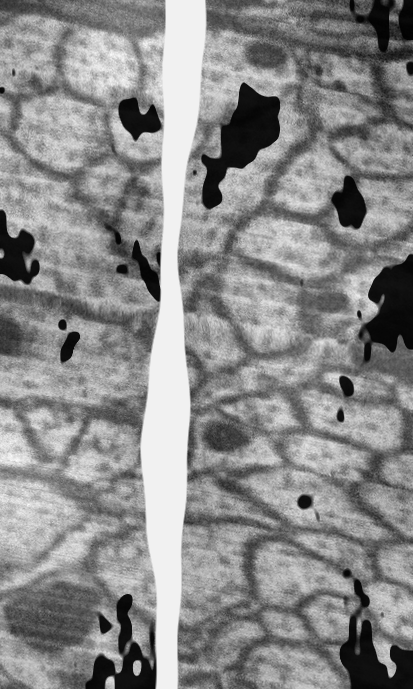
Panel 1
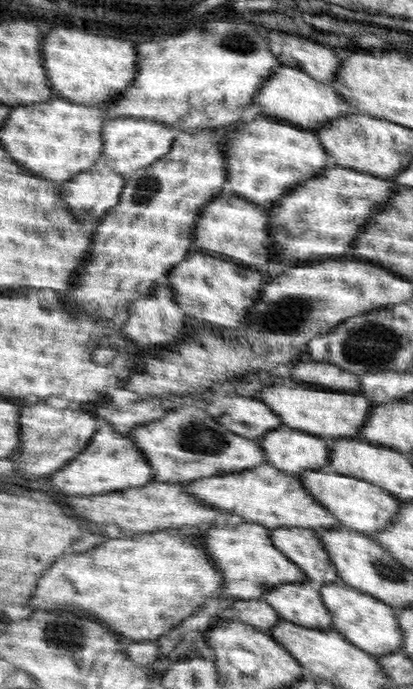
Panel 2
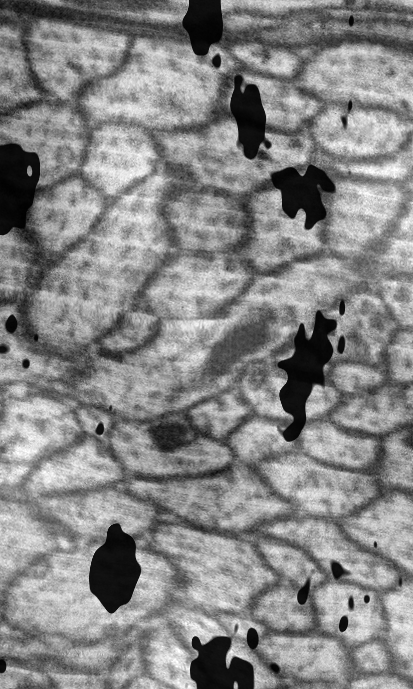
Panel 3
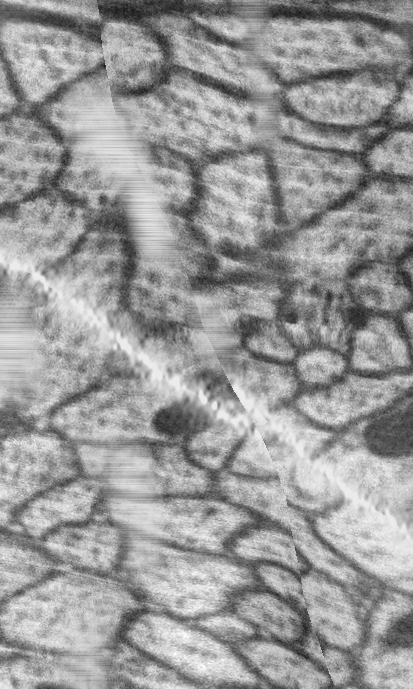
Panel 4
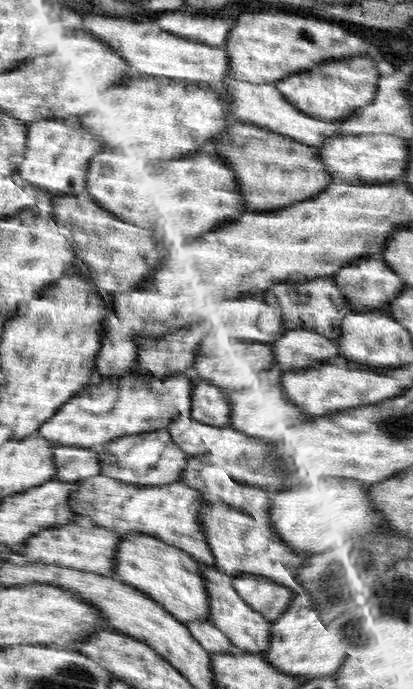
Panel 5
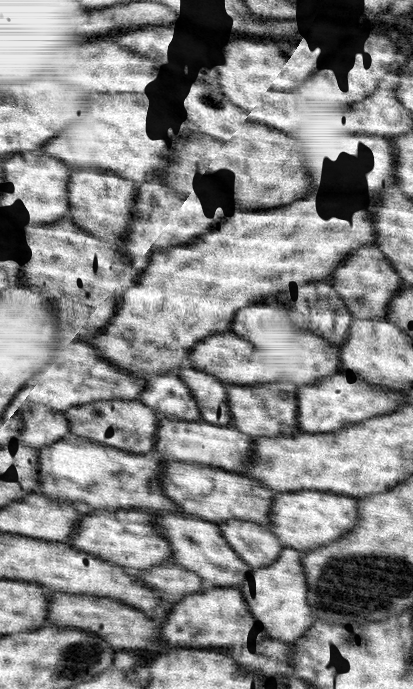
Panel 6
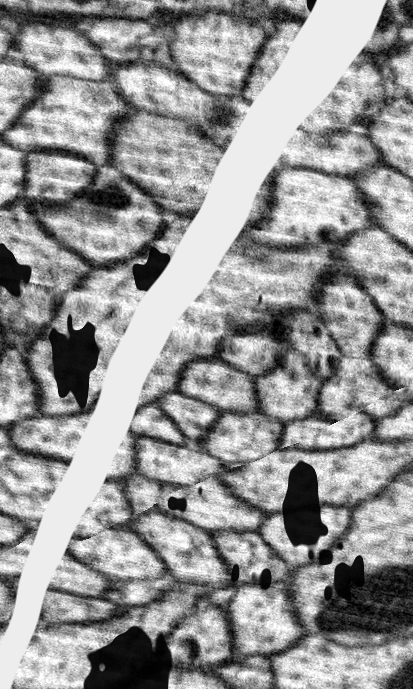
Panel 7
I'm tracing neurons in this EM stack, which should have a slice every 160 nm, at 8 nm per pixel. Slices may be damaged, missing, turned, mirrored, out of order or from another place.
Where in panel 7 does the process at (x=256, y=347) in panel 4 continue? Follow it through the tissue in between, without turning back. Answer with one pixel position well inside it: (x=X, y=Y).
(x=257, y=354)

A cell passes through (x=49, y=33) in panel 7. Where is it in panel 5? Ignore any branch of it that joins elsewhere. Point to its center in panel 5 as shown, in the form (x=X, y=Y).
(x=152, y=52)

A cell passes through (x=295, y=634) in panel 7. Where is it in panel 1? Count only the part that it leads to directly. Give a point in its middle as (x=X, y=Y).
(x=403, y=614)

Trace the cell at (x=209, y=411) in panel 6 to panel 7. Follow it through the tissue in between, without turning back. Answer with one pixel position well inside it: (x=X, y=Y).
(x=195, y=417)

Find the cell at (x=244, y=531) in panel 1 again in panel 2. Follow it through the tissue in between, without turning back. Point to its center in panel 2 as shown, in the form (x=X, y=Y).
(x=148, y=584)

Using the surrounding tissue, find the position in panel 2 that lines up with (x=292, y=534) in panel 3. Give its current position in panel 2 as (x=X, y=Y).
(x=292, y=530)

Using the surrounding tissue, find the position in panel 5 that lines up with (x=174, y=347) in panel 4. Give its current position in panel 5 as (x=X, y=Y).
(x=163, y=321)

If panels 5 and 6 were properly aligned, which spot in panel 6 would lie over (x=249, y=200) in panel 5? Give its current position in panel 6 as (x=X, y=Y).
(x=272, y=202)

